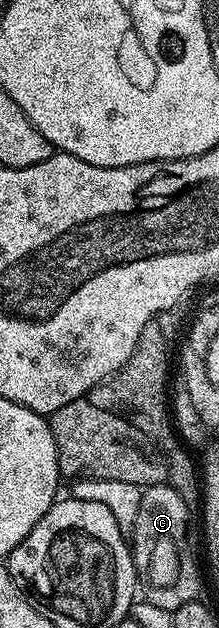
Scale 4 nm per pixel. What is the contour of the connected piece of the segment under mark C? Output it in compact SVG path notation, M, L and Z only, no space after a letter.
M154 485L142 490L139 501L138 516L135 517L131 532L131 550L133 563L137 566L139 591L143 599L160 609L174 611L179 605L187 605L187 601L198 598L201 591L201 575L197 572L197 563L189 552L189 511L190 504L179 497L179 493L168 485Z

